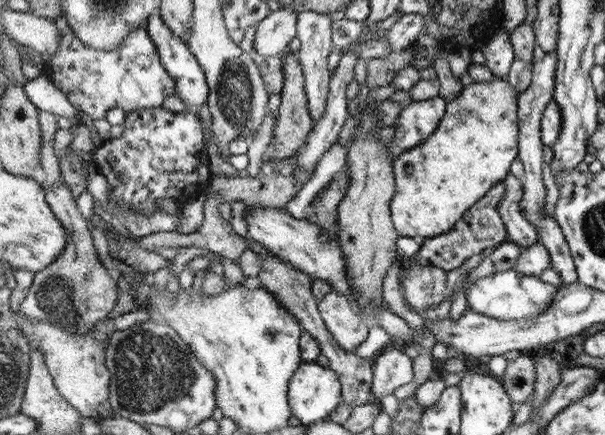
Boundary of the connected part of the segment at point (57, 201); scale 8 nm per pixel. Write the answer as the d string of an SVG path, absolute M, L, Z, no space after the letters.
M64 177L49 189L47 200L54 207L55 214L64 221L66 230L70 231L70 245L67 245L65 254L58 261L35 274L21 310L41 319L41 322L61 326L75 336L91 334L101 322L112 318L111 312L122 300L122 288L99 258L93 232L89 228L89 218L82 213L75 193Z

